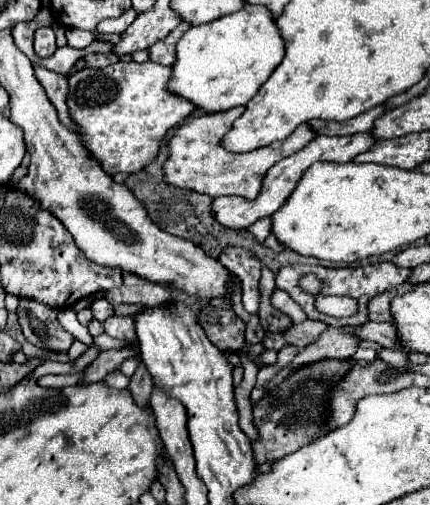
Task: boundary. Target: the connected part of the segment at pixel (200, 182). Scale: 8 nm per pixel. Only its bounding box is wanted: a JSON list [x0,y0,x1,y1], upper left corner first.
[163,105,317,199]

